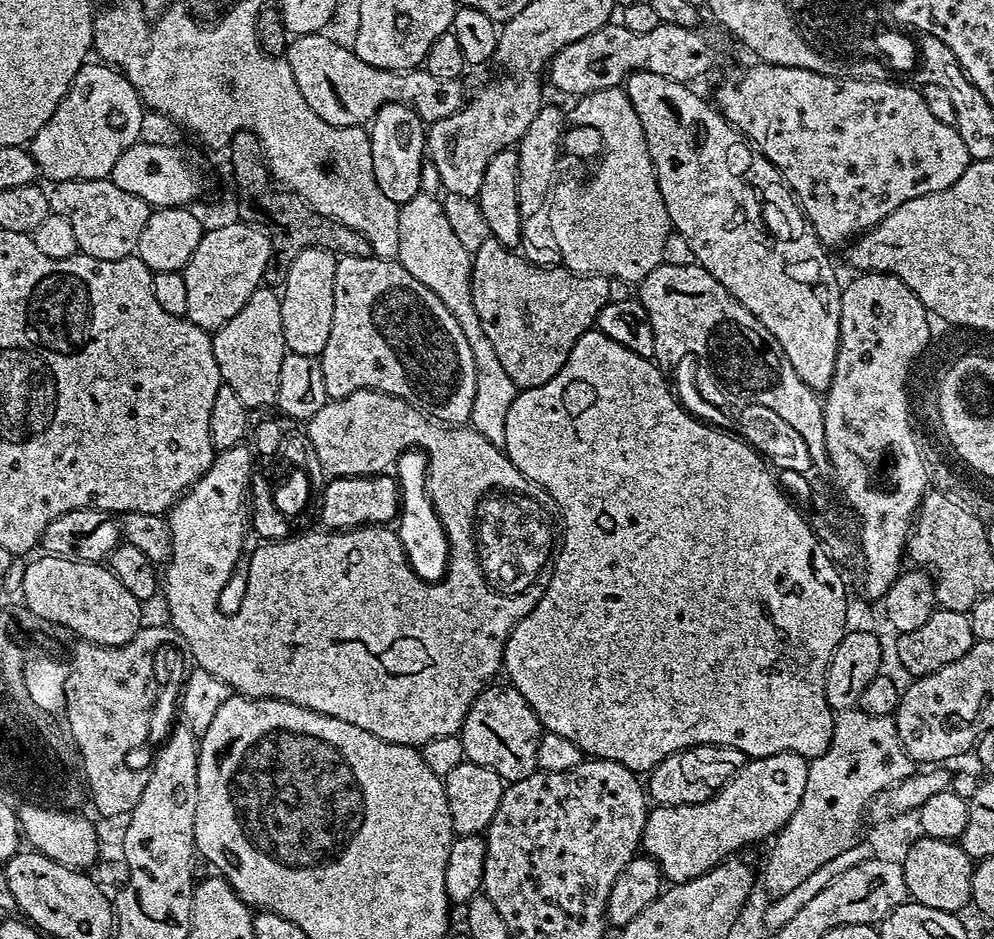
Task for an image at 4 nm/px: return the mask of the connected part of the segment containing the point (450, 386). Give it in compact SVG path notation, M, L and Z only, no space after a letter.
M373 255L337 259L334 322L330 322L330 338L326 338L326 346L318 359L329 400L341 400L358 390L370 390L397 396L407 404L416 405L433 421L448 426L464 426L472 419L476 367L470 342L466 342L466 334L454 314L395 259L377 260Z

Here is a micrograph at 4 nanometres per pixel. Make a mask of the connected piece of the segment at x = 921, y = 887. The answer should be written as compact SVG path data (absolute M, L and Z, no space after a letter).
M920 836L917 837L910 845L909 851L907 852L906 857L902 861L904 865L904 873L906 874L906 884L909 892L909 897L918 904L930 906L931 909L938 909L942 912L954 912L961 913L962 909L966 906L969 907L972 898L972 873L974 871L974 864L970 856L966 855L964 851L960 848L959 843L955 841L934 839L932 837Z

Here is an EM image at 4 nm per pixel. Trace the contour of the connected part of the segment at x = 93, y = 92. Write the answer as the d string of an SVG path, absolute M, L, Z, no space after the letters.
M86 62L74 74L72 85L68 92L60 99L60 105L54 110L54 114L38 130L38 134L30 142L32 158L36 163L37 173L51 182L62 180L103 180L111 177L112 168L118 158L128 148L141 139L140 127L144 124L146 109L140 103L140 95L134 90L134 86L126 79L124 73L103 63Z

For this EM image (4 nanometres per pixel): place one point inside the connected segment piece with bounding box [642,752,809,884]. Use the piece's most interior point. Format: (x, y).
(686, 841)

